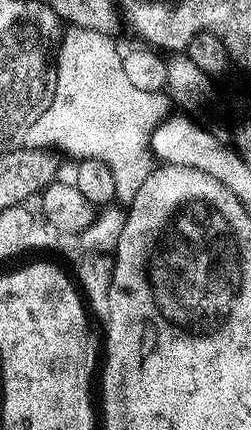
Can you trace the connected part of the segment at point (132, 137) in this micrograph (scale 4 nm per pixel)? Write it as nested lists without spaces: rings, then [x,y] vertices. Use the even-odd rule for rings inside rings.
[[[125,68],[121,69],[120,77],[72,77],[68,83],[70,93],[66,93],[62,85],[66,85],[62,79],[54,79],[48,111],[42,113],[34,125],[30,125],[23,142],[29,148],[61,147],[69,151],[76,161],[106,161],[114,173],[117,200],[121,204],[131,205],[154,170],[154,151],[150,144],[158,128],[169,118],[169,96],[134,89],[134,85],[130,85],[130,77],[126,77]]]

